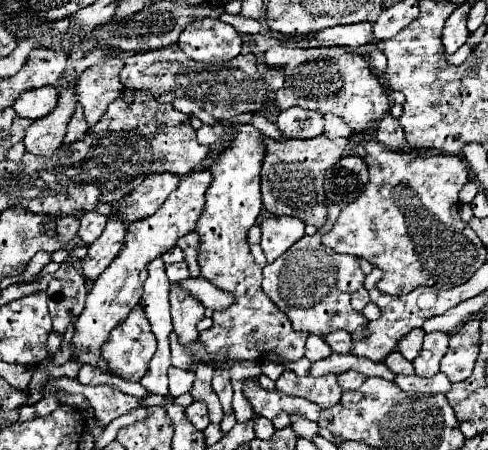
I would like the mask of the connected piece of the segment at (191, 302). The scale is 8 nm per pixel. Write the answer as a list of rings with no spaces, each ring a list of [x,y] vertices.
[[[175,282],[171,284],[169,292],[171,302],[171,318],[173,318],[173,332],[179,336],[179,344],[187,346],[197,342],[197,322],[203,318],[203,306],[189,296],[189,292],[181,290]]]

